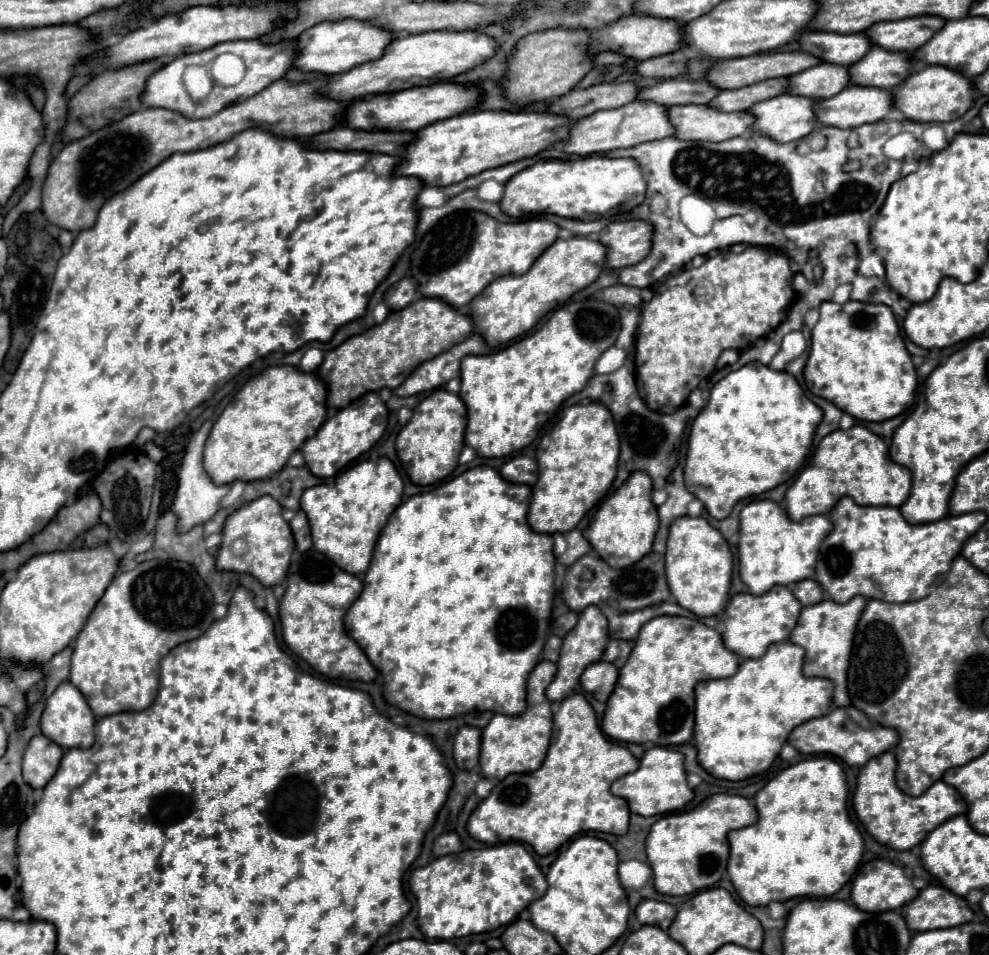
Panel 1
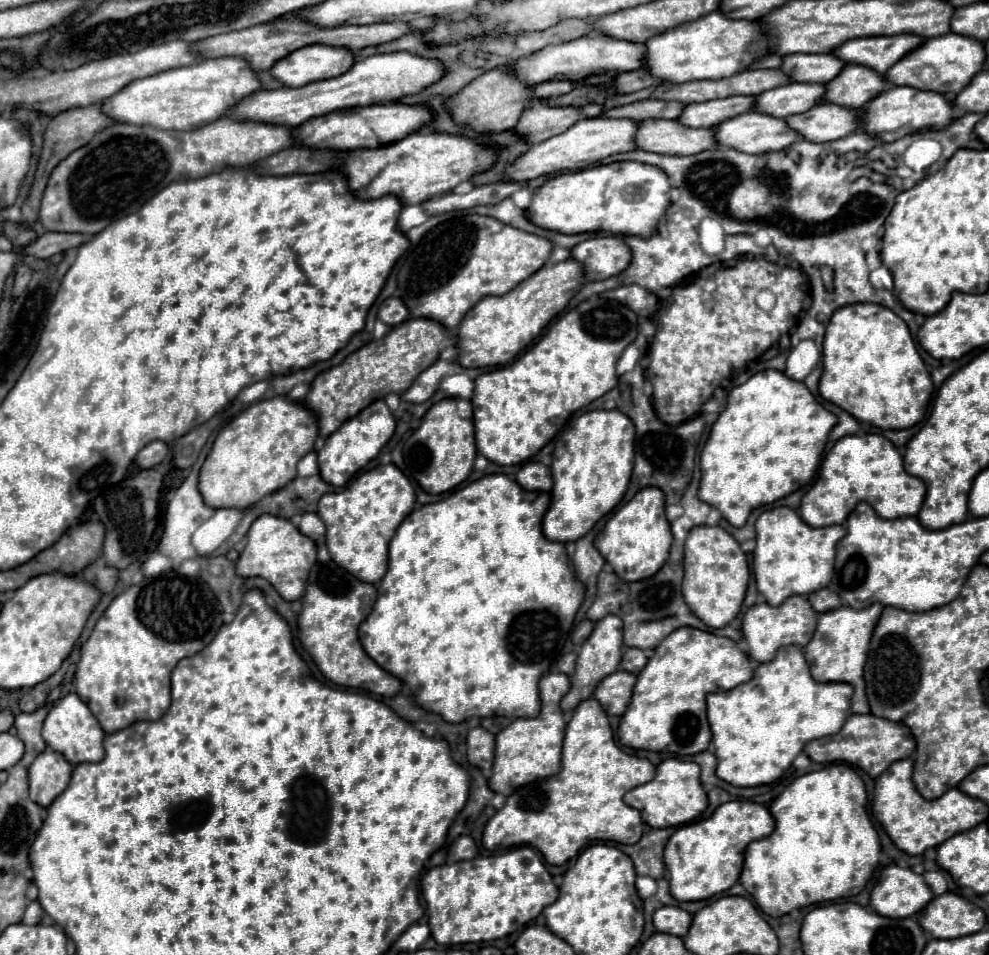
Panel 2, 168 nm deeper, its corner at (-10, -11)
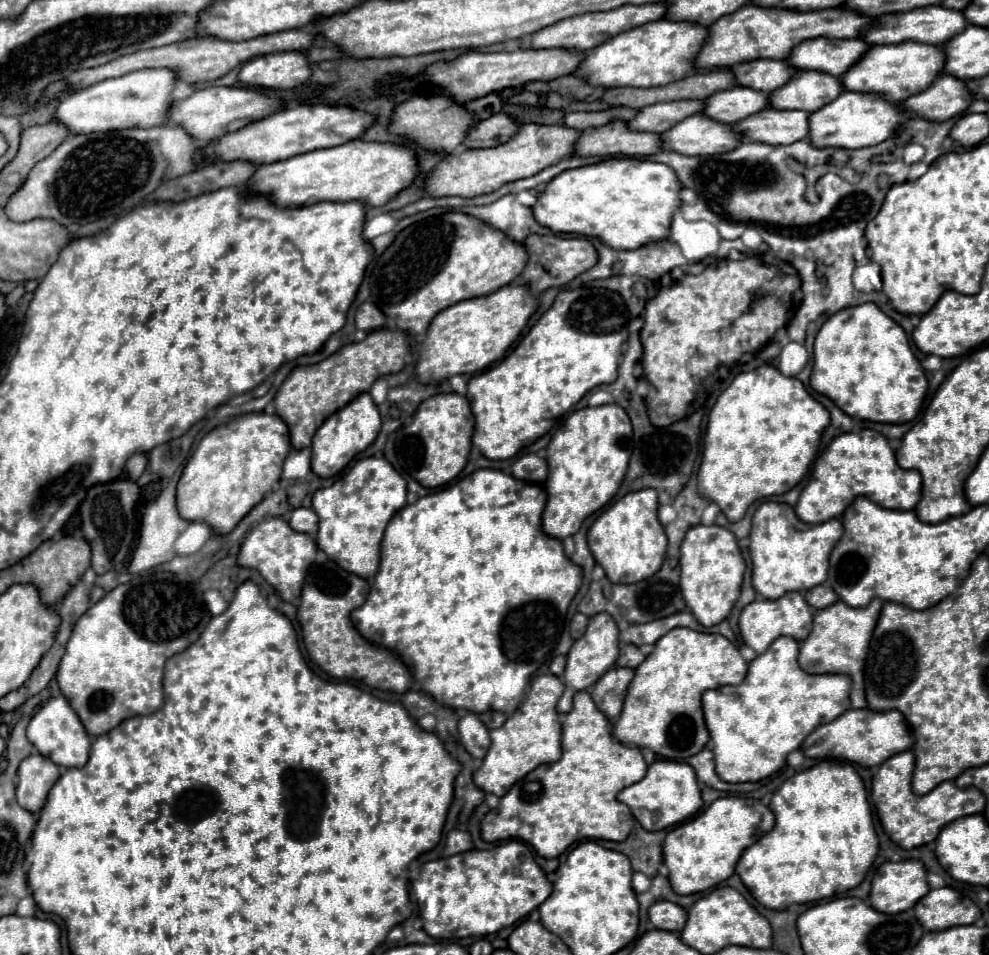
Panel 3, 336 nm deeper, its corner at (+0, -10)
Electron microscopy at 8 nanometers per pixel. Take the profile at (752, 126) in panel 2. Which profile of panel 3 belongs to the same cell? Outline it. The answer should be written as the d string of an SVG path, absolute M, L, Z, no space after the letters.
M702 114L688 116L674 128L668 128L660 134L662 148L684 156L720 154L724 150L732 150L738 140L740 136L730 124L710 120Z

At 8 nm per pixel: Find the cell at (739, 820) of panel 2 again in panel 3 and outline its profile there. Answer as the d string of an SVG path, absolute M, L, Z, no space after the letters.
M726 796L714 800L704 812L668 832L664 840L664 862L670 870L670 884L676 894L696 894L728 880L734 874L740 854L758 842L774 826L774 814L760 800Z

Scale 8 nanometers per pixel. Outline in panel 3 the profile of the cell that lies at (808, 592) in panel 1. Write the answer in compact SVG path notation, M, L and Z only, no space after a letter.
M820 584L820 586L814 586L812 590L806 590L804 598L812 608L826 608L838 600L836 592L828 584Z

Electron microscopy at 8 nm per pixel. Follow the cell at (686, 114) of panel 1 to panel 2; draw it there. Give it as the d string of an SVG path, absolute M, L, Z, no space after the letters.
M646 119L640 123L640 129L636 133L638 149L652 151L652 153L666 153L666 155L696 155L698 151L708 151L714 147L720 147L720 143L714 139L712 129L694 129L678 123L676 119Z

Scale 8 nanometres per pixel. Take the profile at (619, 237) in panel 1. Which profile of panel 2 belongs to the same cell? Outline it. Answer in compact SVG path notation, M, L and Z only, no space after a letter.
M594 237L578 243L572 257L584 263L586 281L602 281L620 275L630 265L630 247L620 237Z

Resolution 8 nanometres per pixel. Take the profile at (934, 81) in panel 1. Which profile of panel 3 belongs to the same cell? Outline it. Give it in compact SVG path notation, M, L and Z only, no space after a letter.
M842 92L840 98L828 102L808 118L808 140L814 148L866 148L884 142L896 132L904 110L898 104L886 102L878 94Z

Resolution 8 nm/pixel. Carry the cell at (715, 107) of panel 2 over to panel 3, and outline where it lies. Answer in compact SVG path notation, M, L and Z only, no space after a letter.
M678 100L678 102L664 102L652 104L642 108L636 118L628 120L628 128L634 132L664 132L672 128L676 122L698 114L704 108L702 100Z

